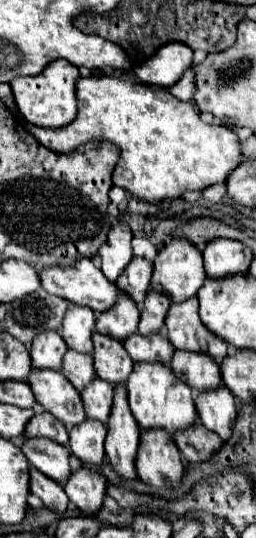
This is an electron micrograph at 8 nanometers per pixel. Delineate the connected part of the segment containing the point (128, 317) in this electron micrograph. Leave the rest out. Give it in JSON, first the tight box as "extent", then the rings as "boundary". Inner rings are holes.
{"extent":[96,290,138,340],"boundary":[[[122,290],[118,292],[118,304],[114,304],[114,308],[110,308],[110,312],[102,312],[96,318],[96,330],[100,334],[112,336],[116,340],[124,340],[128,338],[132,332],[138,330],[138,306],[134,304],[134,300],[130,300]]]}

